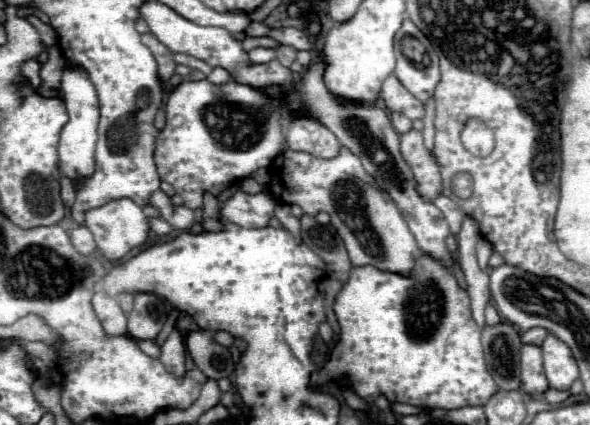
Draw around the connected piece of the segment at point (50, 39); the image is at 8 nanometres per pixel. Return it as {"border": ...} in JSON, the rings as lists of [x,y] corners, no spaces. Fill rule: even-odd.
{"border":[[[30,16],[30,22],[38,28],[38,32],[40,32],[40,36],[42,36],[42,42],[44,42],[46,46],[54,46],[54,44],[56,44],[56,32],[54,32],[48,24],[40,22],[40,20],[34,18],[34,16]]]}

